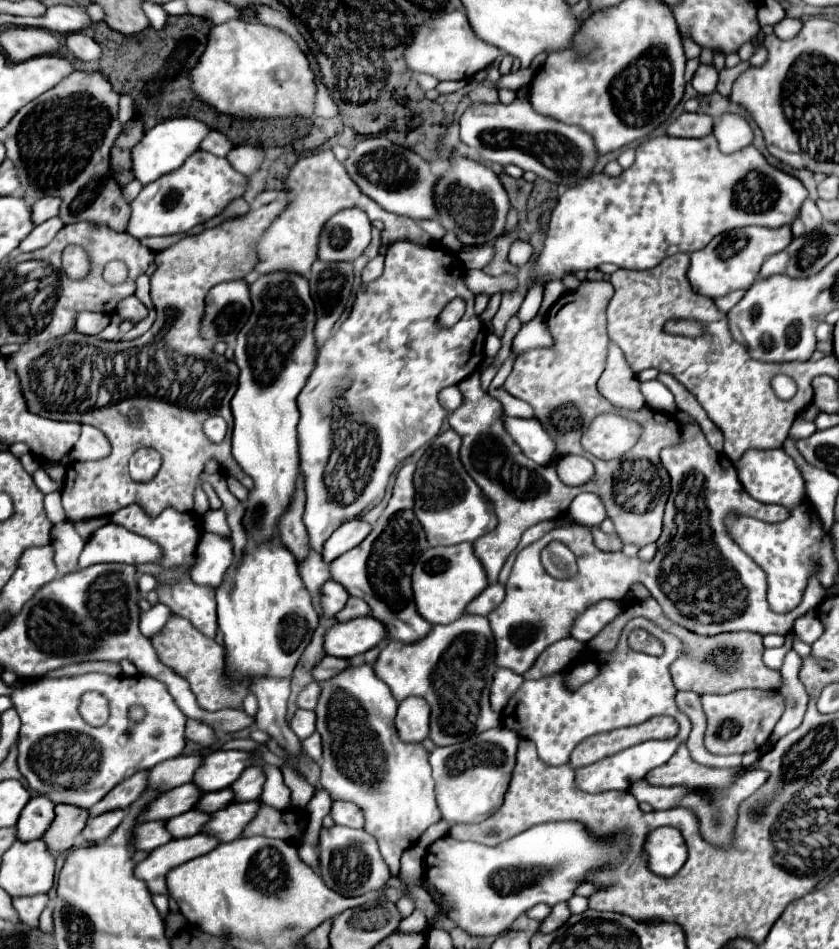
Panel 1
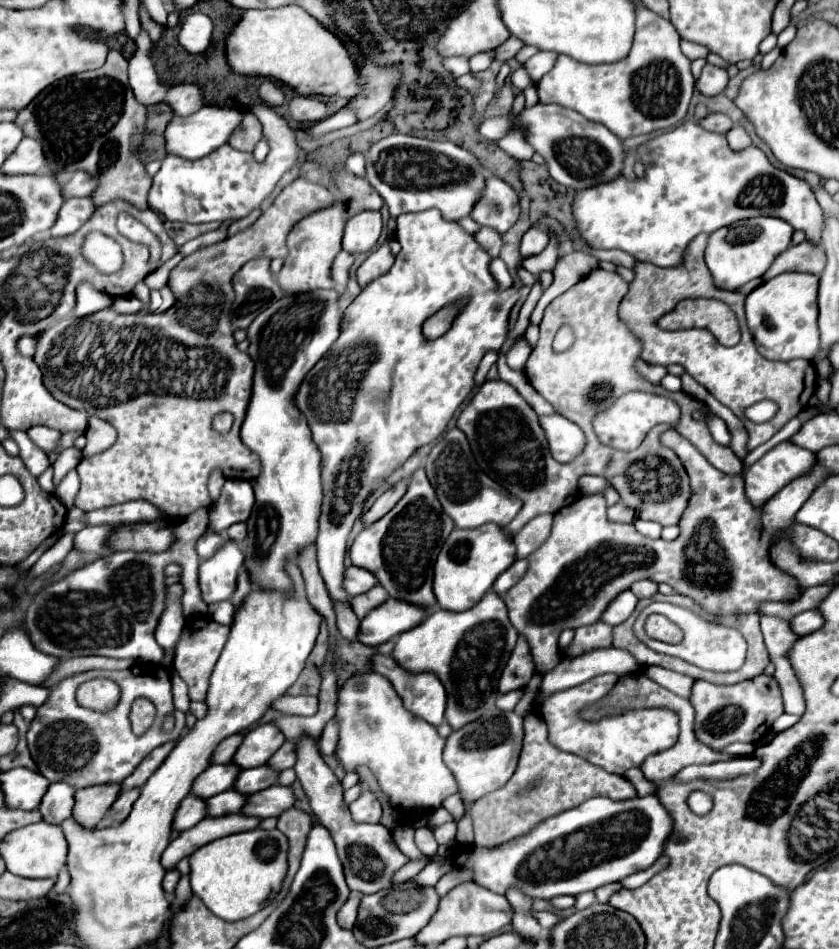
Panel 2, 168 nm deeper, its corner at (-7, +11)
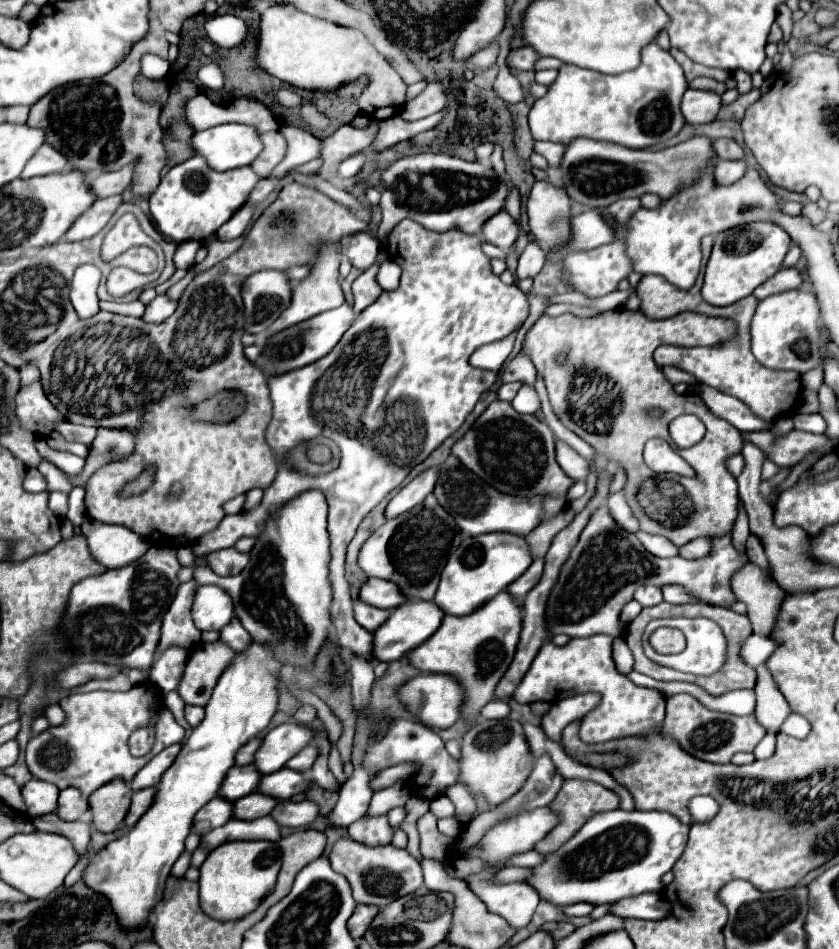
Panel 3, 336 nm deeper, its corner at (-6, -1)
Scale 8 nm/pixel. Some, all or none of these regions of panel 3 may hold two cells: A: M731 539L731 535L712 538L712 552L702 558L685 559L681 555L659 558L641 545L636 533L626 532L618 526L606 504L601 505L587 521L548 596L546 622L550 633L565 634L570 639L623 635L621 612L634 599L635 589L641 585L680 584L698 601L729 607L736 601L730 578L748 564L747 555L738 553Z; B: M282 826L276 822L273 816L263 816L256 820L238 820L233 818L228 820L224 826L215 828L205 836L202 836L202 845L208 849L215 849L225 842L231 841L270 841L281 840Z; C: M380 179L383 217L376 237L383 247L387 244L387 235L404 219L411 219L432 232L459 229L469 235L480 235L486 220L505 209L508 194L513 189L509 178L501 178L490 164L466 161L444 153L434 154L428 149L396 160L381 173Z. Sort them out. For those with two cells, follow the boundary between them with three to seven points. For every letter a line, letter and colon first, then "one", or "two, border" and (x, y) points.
A: one
B: one
C: one

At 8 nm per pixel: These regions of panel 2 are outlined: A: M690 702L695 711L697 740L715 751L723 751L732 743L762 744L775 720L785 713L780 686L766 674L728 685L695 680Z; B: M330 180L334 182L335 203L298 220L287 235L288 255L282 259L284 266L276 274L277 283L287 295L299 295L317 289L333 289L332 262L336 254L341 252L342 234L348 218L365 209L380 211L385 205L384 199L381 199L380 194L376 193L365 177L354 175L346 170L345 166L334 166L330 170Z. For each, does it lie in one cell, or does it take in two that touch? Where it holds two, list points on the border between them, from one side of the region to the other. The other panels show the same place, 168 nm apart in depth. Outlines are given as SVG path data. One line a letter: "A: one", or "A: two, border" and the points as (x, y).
A: one
B: one

